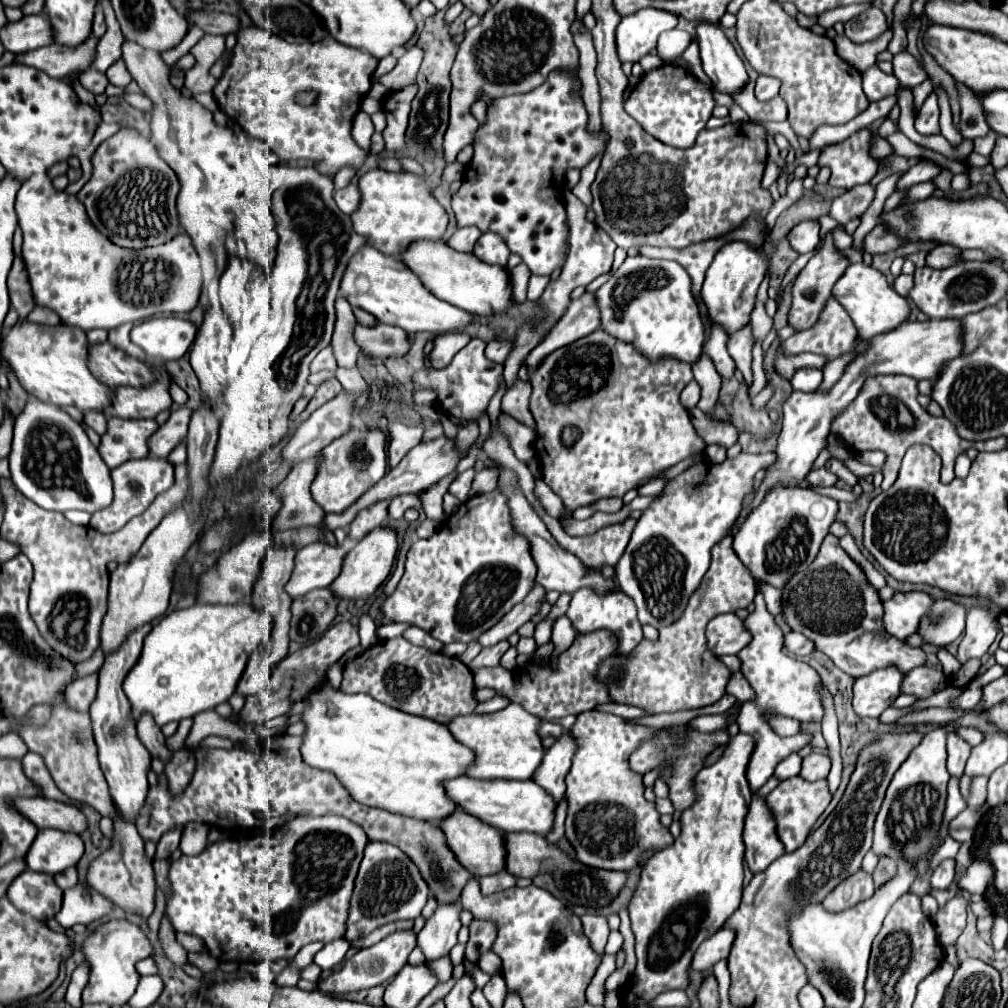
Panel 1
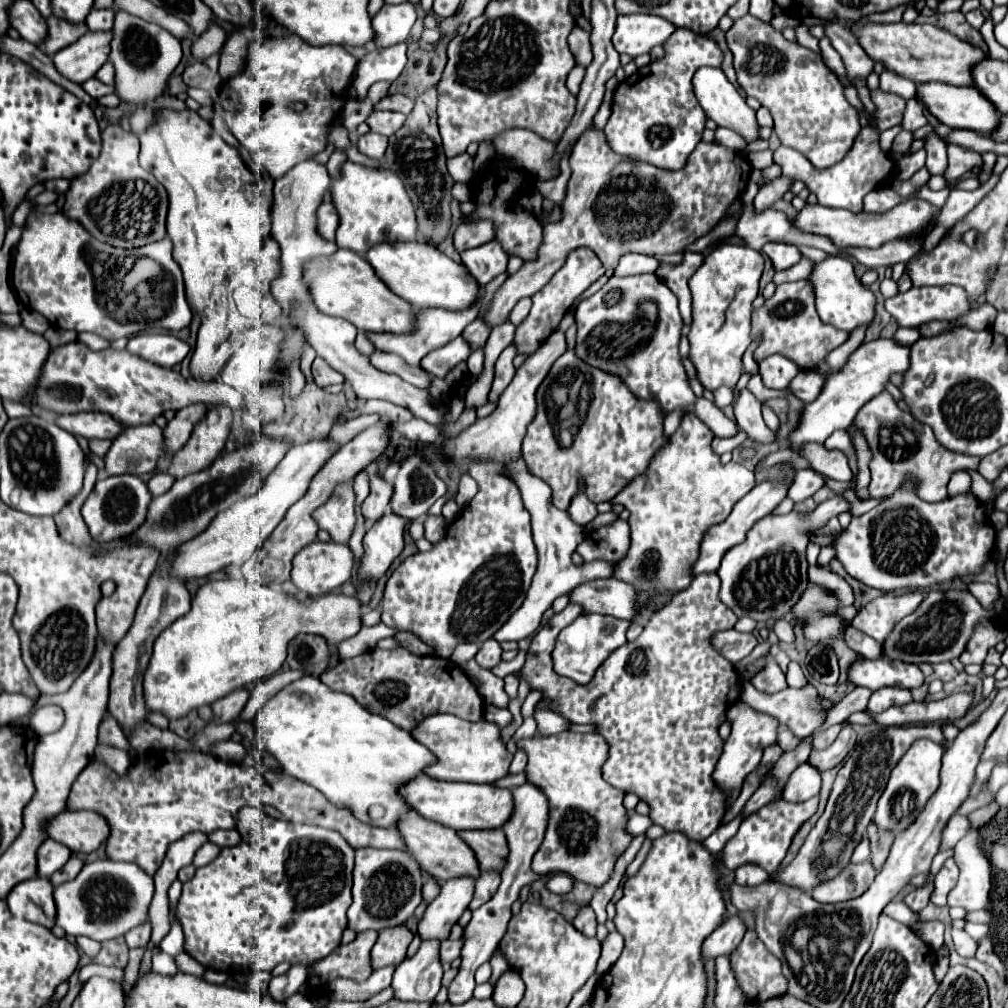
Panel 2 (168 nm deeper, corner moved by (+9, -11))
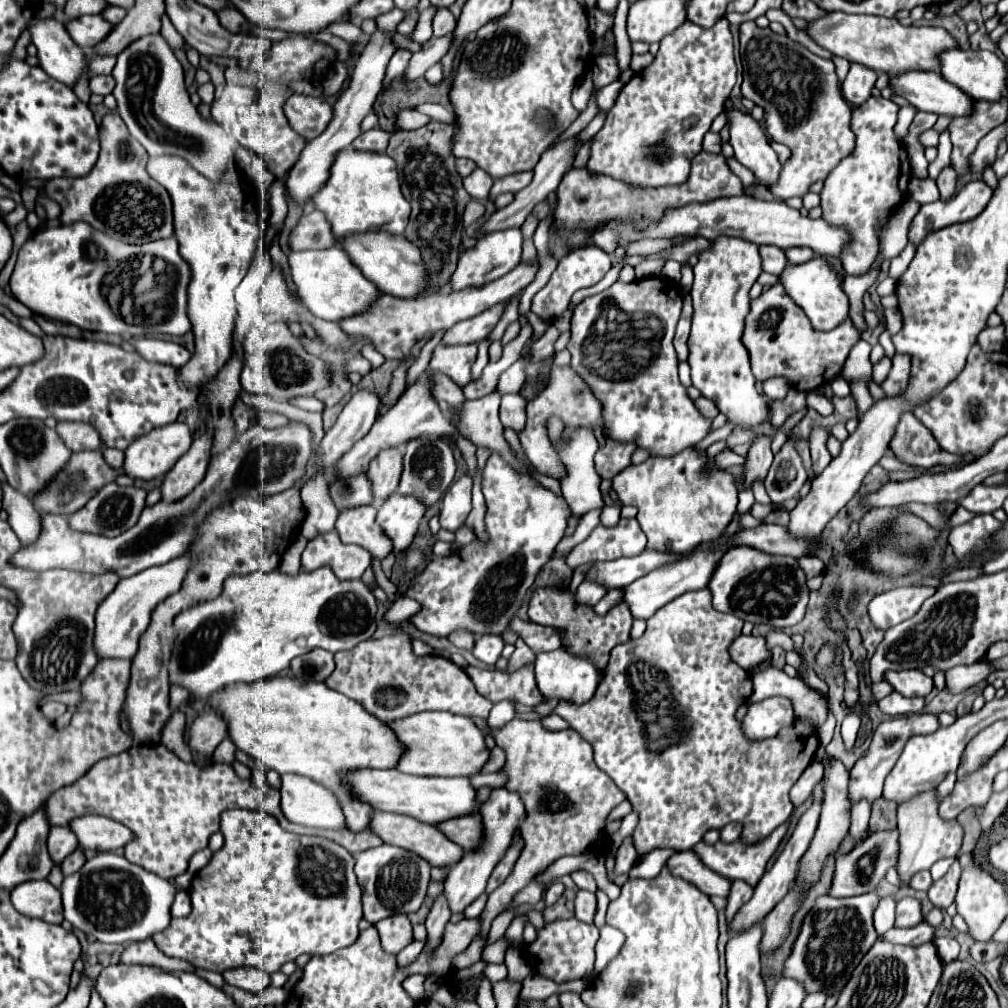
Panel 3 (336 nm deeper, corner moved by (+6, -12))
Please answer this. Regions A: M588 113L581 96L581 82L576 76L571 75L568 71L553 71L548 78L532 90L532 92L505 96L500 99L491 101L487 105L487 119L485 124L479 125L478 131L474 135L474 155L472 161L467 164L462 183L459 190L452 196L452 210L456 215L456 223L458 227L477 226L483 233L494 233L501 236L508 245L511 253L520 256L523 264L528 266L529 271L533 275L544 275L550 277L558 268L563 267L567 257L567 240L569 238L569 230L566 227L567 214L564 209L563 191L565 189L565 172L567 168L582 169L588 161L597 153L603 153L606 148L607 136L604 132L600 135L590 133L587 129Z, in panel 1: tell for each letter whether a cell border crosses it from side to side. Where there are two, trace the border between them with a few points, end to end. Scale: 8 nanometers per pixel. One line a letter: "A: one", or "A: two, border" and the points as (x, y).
A: one

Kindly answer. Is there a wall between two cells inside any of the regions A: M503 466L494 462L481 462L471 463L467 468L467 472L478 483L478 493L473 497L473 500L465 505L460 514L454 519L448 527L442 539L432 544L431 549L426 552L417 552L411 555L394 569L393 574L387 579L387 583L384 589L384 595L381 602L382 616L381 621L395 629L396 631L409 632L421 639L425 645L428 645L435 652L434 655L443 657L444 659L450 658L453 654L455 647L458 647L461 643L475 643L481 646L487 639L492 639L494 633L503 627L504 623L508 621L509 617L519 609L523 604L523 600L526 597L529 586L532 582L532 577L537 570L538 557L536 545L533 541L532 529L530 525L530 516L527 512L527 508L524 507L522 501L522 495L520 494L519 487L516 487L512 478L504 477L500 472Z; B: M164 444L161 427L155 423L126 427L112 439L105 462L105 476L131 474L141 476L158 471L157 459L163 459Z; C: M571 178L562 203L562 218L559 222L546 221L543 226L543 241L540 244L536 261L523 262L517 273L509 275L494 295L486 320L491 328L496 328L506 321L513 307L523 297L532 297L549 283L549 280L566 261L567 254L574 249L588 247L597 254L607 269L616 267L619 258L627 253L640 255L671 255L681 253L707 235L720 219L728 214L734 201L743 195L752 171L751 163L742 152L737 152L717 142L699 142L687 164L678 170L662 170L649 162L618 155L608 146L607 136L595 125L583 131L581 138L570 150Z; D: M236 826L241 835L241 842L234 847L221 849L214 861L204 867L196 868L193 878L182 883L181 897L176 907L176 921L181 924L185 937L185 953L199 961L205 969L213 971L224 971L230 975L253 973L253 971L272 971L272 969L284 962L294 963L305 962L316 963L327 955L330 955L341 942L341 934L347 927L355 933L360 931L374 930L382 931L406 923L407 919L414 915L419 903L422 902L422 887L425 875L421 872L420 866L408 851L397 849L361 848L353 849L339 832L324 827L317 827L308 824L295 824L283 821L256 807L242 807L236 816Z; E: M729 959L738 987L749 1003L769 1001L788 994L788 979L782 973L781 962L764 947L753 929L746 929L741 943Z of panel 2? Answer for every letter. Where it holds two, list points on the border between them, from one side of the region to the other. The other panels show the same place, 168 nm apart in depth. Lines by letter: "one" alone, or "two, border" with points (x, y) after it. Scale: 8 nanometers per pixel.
A: one
B: one
C: one
D: two, border (356, 850), (351, 871), (351, 902), (345, 912), (347, 926)
E: one

